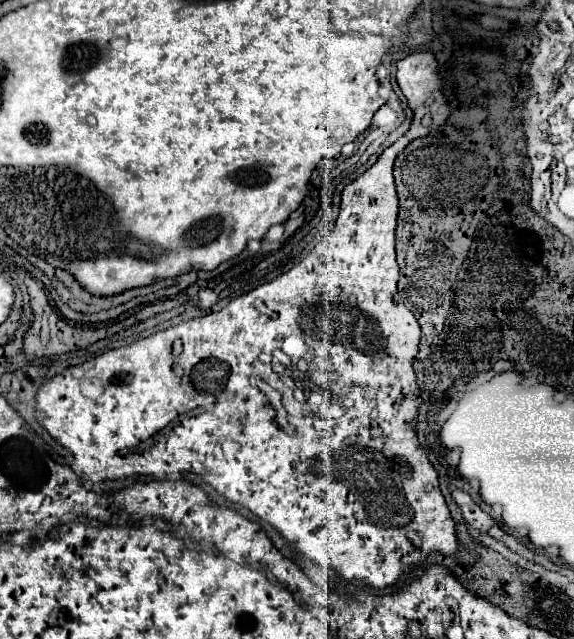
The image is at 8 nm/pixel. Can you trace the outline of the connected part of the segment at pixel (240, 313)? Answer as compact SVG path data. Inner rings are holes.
M420 51L420 53L412 53L406 59L398 61L398 71L396 71L396 79L398 85L404 93L404 97L408 99L408 105L412 105L414 111L414 123L410 127L410 131L398 139L394 145L390 145L380 157L378 161L366 171L362 173L356 181L352 181L350 185L344 187L342 191L342 205L340 205L340 215L336 219L336 225L332 219L332 204L333 195L338 184L351 173L348 173L351 167L354 167L354 162L345 159L337 165L337 176L334 178L322 178L322 187L320 189L320 207L325 211L318 225L313 228L308 235L308 250L310 253L296 265L292 267L288 273L282 273L280 277L276 277L270 283L264 283L260 287L256 287L250 293L244 295L236 295L234 301L230 301L222 311L218 313L210 313L204 317L196 317L184 323L178 323L170 329L158 331L150 337L138 339L132 345L124 345L112 351L106 351L94 359L88 359L76 367L68 367L62 373L56 373L52 379L46 379L38 391L36 391L36 407L34 407L34 419L48 431L48 435L52 439L56 439L66 451L72 453L72 457L78 463L78 471L76 475L80 479L88 479L92 485L104 483L104 481L118 481L118 479L136 479L136 477L150 477L150 479L166 479L166 477L178 477L184 473L194 473L200 475L204 479L204 483L208 483L212 489L216 489L224 499L238 503L242 507L246 507L248 511L252 511L254 515L258 515L262 521L270 523L280 535L282 539L292 545L298 553L302 553L304 557L312 559L316 565L326 567L326 569L334 569L344 581L364 581L366 587L370 589L386 589L392 587L394 583L398 583L404 575L412 573L416 569L418 557L428 559L430 553L440 553L444 557L452 557L454 561L458 559L458 539L456 539L456 525L450 517L448 505L440 493L438 487L438 475L432 467L432 463L428 461L424 449L420 447L418 439L416 439L416 409L420 407L422 399L418 397L418 385L416 385L416 375L412 369L412 359L418 355L418 341L420 341L420 325L414 317L414 313L404 305L400 293L398 293L398 279L400 279L400 269L396 263L396 219L398 219L398 195L396 195L396 183L394 183L394 163L396 157L408 147L408 143L412 143L414 139L426 137L430 135L432 129L438 129L440 125L444 125L452 113L450 103L444 95L444 81L440 75L440 67L436 57L430 51ZM430 113L430 129L424 127L424 117ZM288 335L298 335L304 339L304 343L308 343L308 347L312 347L312 355L316 359L316 363L312 363L311 373L312 380L315 380L316 389L310 389L311 393L307 399L307 403L312 412L321 417L323 414L330 414L330 419L322 421L322 439L308 439L306 443L296 439L294 435L288 435L275 423L275 410L268 402L268 399L250 385L250 377L252 377L252 369L258 363L258 355L260 353L268 353L274 351L272 356L278 360L286 369L292 372L293 376L300 376L300 371L292 364L291 358L280 349L282 339L286 339ZM382 451L382 457L376 457L376 453Z

